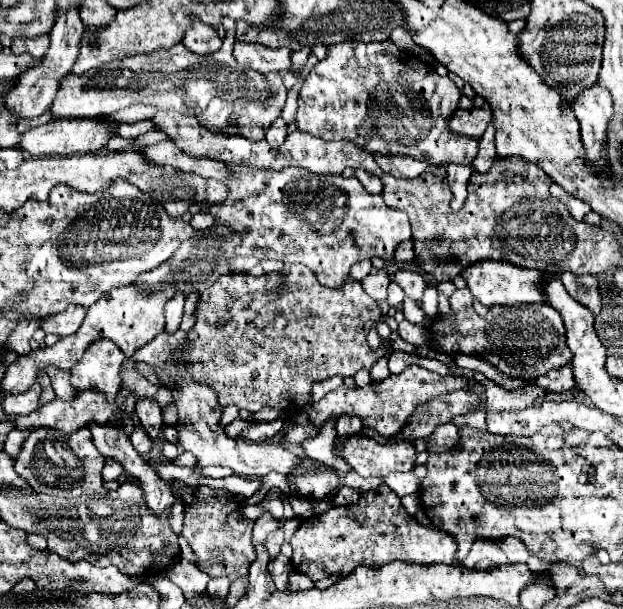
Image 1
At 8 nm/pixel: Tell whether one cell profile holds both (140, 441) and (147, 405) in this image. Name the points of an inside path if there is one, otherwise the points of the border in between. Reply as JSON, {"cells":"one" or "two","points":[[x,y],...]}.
{"cells":"two","points":[[138,425],[144,428],[144,430],[148,433],[148,436],[153,441]]}

